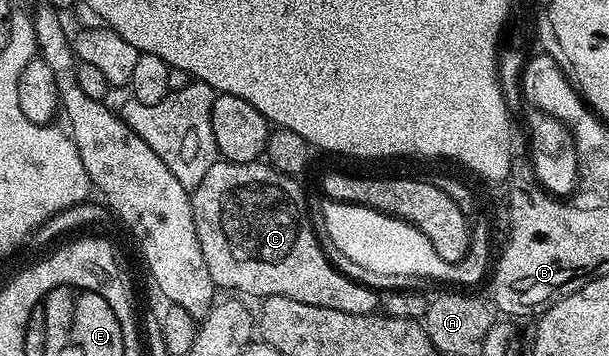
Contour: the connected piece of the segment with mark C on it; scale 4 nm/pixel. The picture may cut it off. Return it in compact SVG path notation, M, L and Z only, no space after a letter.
M215 161L212 169L204 173L200 185L193 188L192 198L194 200L194 220L196 221L196 233L200 241L200 249L204 253L204 261L208 261L208 273L212 273L212 281L215 288L226 290L226 293L243 291L246 295L279 295L288 297L292 301L304 301L304 305L320 305L320 309L336 309L340 313L356 313L357 315L373 315L379 310L380 295L375 288L366 287L363 283L357 283L354 279L349 279L344 273L340 273L328 261L324 249L318 244L318 233L314 230L312 215L306 212L306 195L298 188L297 178L281 175L280 172L271 167L265 161L257 163L227 163L225 161Z

